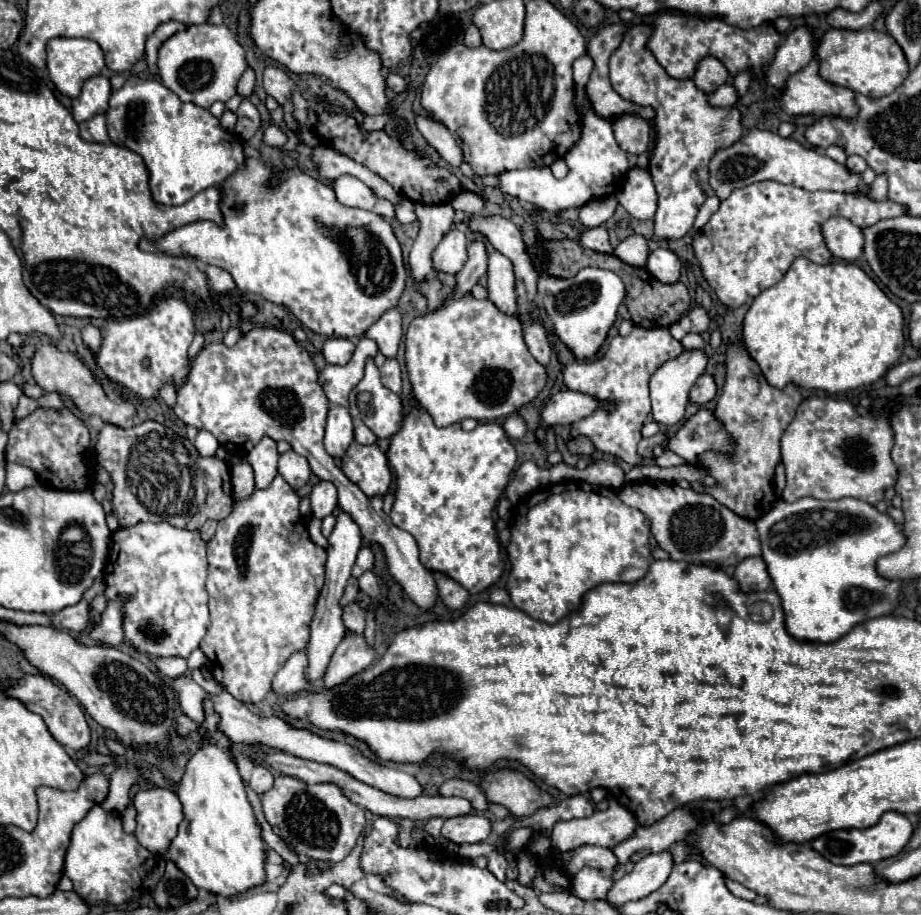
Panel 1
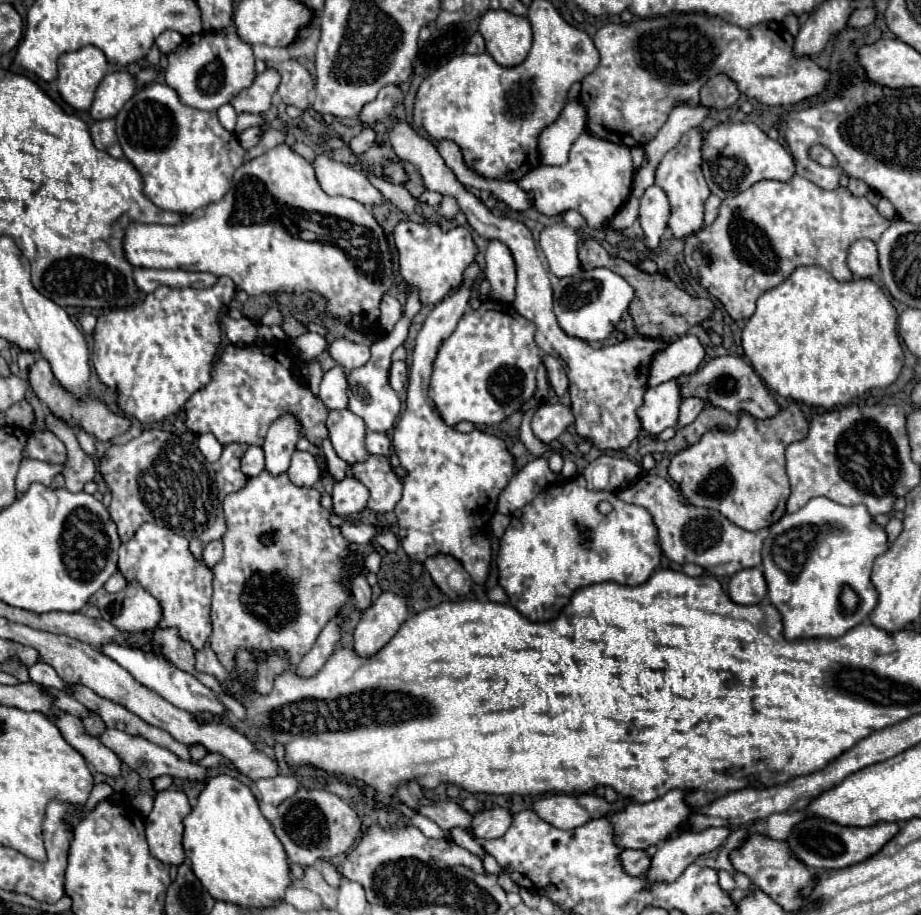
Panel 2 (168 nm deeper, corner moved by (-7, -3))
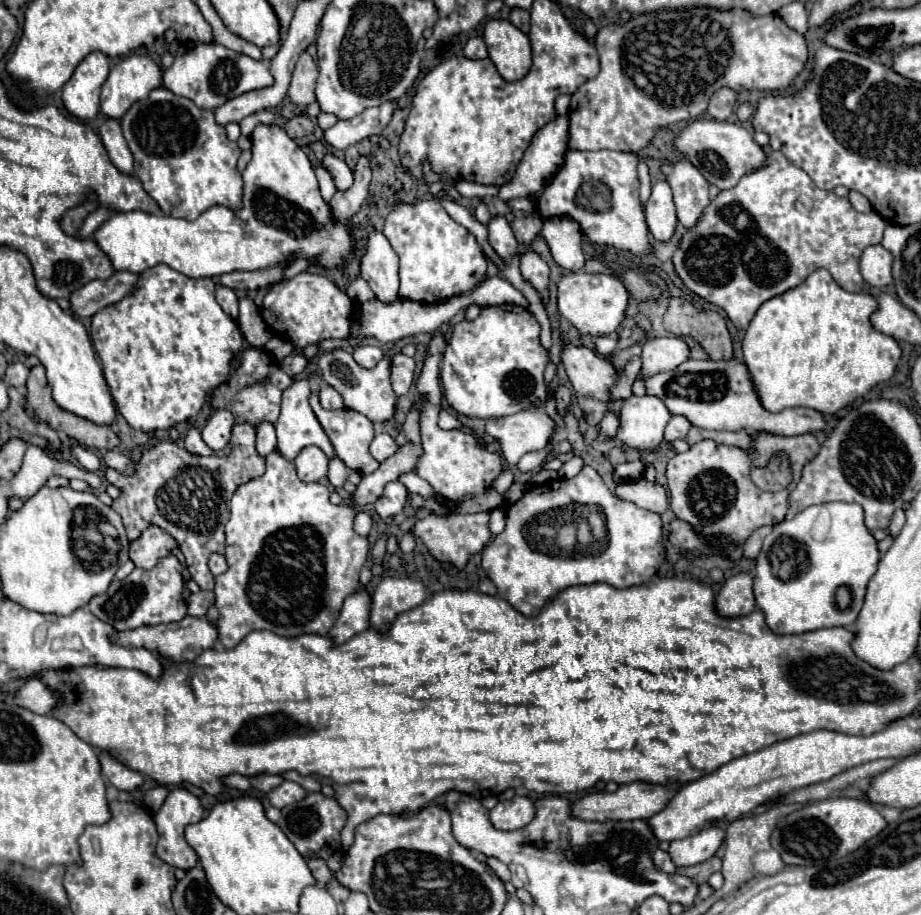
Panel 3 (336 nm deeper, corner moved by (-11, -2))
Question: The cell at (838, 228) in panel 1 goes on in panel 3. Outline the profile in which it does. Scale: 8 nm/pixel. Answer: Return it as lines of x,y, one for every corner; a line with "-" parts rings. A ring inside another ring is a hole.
869,245
869,247
865,247
865,251
861,255
859,271
871,287
881,289
881,287
887,287
893,283
891,263
893,263
893,257
887,249
883,249
881,245

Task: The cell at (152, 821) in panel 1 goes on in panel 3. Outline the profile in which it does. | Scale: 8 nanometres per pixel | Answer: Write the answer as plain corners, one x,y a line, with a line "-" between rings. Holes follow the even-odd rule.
175,787
169,791
165,803
161,805
161,809
155,813
155,825
157,825
157,833
159,835
159,843
157,843
157,857
163,859
165,863
169,863
171,867
179,867
179,869
191,869
195,867
197,863
197,855
195,851
189,847
189,843
185,841
185,835
183,835
183,829
185,825
189,823
197,823
203,819
203,807
199,803
199,799
189,793
187,789
183,787

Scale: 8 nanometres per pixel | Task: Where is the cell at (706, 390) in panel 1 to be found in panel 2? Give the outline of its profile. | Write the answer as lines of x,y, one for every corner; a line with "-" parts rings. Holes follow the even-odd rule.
687,398
683,400
681,408
679,408
679,418
677,418
677,426
675,430
681,430
683,426
689,426
703,410
703,402
699,398

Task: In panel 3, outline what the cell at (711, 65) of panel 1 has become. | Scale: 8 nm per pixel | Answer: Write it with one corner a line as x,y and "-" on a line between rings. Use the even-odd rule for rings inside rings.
721,87
719,91
713,93
711,101
709,101
709,115
717,121
727,121
733,115
735,103
737,103
737,91
729,89
729,87

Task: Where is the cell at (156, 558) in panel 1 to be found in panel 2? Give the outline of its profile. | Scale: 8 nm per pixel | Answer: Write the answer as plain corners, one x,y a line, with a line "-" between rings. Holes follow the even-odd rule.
143,524
135,536
119,548
119,570
127,580
139,580
143,588
155,596
163,606
163,618
159,628
177,628
181,638
191,642
195,650
201,650
211,636
211,584
213,572
193,558
189,542
169,528
155,524

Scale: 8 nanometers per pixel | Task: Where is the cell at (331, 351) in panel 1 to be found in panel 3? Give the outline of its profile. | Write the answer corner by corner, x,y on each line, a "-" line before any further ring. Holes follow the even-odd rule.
359,345
353,351
353,359
361,365
361,367
375,367
379,363
379,359
383,357
383,351
377,345

